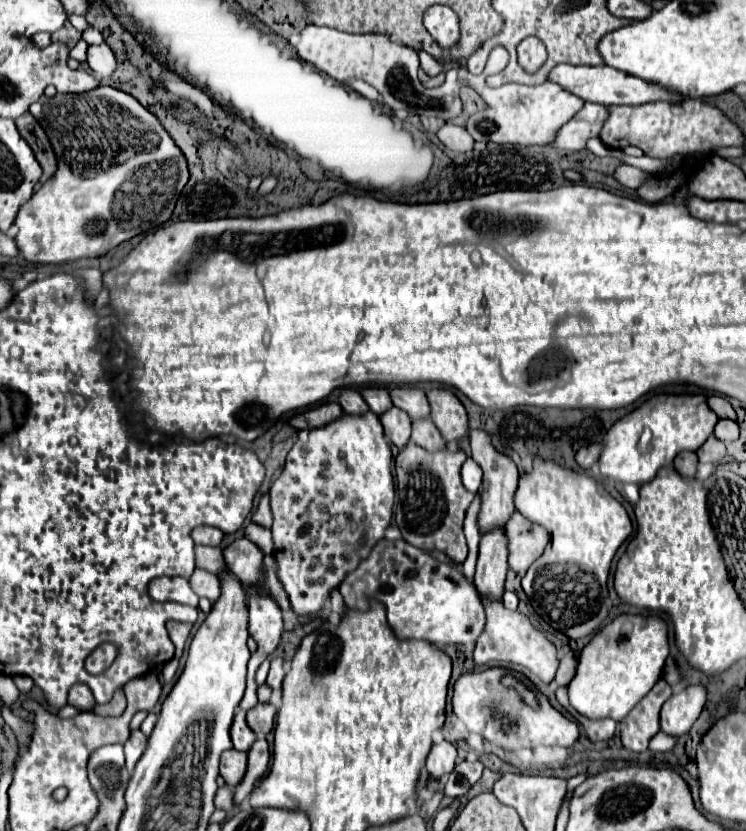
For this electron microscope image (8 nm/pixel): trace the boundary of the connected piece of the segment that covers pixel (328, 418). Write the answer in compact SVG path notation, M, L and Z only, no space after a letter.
M329 402L329 404L323 404L319 408L313 408L313 410L307 410L303 414L297 414L291 418L291 426L295 426L297 430L311 430L311 428L319 428L319 426L325 426L329 422L335 422L339 416L343 414L341 406L335 404L335 402Z

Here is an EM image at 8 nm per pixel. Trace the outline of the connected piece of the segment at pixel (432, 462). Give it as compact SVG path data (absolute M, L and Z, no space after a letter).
M413 442L395 458L399 496L399 502L395 506L395 522L403 534L403 540L423 550L443 552L455 564L461 564L467 558L463 518L475 500L475 496L463 488L459 476L465 458L467 456L461 450L427 454L423 448L415 448Z

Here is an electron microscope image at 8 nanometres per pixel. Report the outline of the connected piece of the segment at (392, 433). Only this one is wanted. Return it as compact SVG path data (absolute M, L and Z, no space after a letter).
M391 408L381 416L381 424L385 428L385 436L389 438L389 442L393 442L399 450L403 450L409 444L411 438L411 420L407 416L407 412L399 410L399 408Z

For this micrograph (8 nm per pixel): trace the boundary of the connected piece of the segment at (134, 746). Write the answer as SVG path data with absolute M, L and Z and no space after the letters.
M135 730L131 732L129 740L125 742L125 756L127 756L127 770L133 770L137 760L141 758L141 754L145 752L147 748L147 738L143 736L141 730Z

